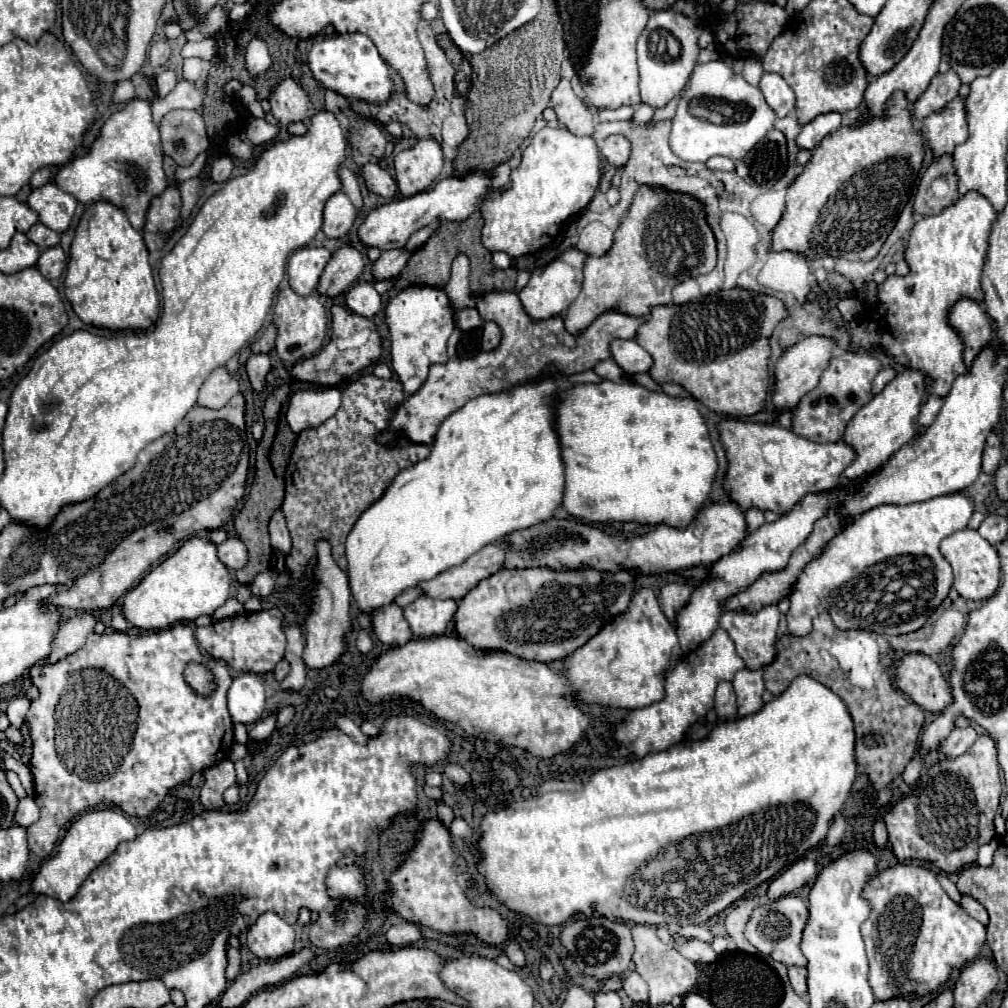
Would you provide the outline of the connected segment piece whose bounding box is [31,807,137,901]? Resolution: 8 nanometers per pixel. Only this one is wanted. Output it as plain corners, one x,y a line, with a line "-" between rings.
107,807
107,809
85,811
67,829
59,845
59,851
41,865
39,873
31,881
31,891
55,897
59,901
71,901
77,895
77,889
81,887
81,883
89,877
89,873
97,869
97,865
101,865
109,855
113,855
121,841
131,841
135,837
137,837
135,827
123,815
121,809

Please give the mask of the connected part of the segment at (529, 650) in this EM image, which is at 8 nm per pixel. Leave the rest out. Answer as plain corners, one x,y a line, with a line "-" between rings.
501,569
493,577
487,577
469,593
457,601
457,613
453,615
453,627
463,641
469,641
473,649
493,649
513,653
527,661
557,661
587,643
601,625
609,623
615,615
623,613
629,605
635,575
625,571
599,573
593,569
557,573
551,569

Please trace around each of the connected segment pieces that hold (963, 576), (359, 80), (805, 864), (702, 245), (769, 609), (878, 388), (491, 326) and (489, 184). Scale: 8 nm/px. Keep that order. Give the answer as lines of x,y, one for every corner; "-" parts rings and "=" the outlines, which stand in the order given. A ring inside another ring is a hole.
961,529
961,531
953,533
951,537
943,539
941,555
953,567
953,577
955,577
953,587
957,589
957,593
963,599
985,601
985,599
989,599
997,591
999,581
1001,581
1001,565
999,565
997,551
975,529
=
345,33
335,37
325,37
323,41
317,41
309,51
309,69
313,77
323,83
327,89
337,91
345,97
365,99
371,103
383,103
391,97
395,85
389,79
389,69
381,55
377,53
377,47
373,41
361,33
=
801,859
795,861
793,865
789,865
783,873
779,873
777,877
769,879
769,889
767,889
767,897
769,899
779,899
783,895
793,893
795,889
803,887
809,879
813,879
817,875
817,863
809,861
809,859
=
639,187
627,217
615,231
615,243
603,257
587,257
583,287
565,315
565,329
581,335
601,313
619,311
647,317
649,307
671,303
671,289
683,277
709,273
717,265
715,237
703,219
701,203
683,193
=
767,605
757,613
725,611
719,627
729,633
737,653
749,669
769,665
775,659
775,633
781,613
777,605
=
887,367
887,369
883,369
877,377
875,377
875,385
873,385
873,395
879,395
883,389
885,389
885,385
891,381
895,377
895,369
893,367
=
487,321
483,325
483,339
481,339
483,351
493,351
499,347
499,343
501,343
501,329
495,323
=
507,163
499,165
497,169
493,169
491,173
485,173
485,171
477,171
477,173
471,173
471,175
465,175
463,179
459,177
447,177
443,181
439,181
435,185
435,189
431,191
425,191
425,193
417,193
413,197
407,197
403,201
391,201
387,205
381,205
377,209
373,209
365,221
361,223
359,231
357,231
357,237
359,241
371,249
371,247
379,247
381,251
389,251
389,249
401,249
409,235
425,225
431,225
435,223
437,219
449,219
449,221
463,221
471,215
471,211
475,209
479,197
483,193
489,193
493,189
505,189
511,185
509,181
509,175
511,175
511,169

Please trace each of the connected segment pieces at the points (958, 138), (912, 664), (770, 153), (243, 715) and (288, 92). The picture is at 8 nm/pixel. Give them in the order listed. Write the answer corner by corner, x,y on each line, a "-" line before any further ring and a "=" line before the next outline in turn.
955,97
945,109
931,113
921,127
921,135
933,151
933,157
951,155
957,145
967,139
965,121
965,99
=
903,655
895,669
895,683
925,711
939,713
945,709
945,705
951,703
949,685
939,665
929,655
=
771,129
741,161
735,171
751,185
773,187
787,169
787,143
781,131
=
239,673
229,691
229,713
233,723
251,725
263,717
265,711
265,687
257,673
=
287,77
283,79
269,95
269,105
271,105
271,113
279,119
279,125
285,127
293,121
305,121
307,117
307,109
309,109
309,97
303,91
303,87

